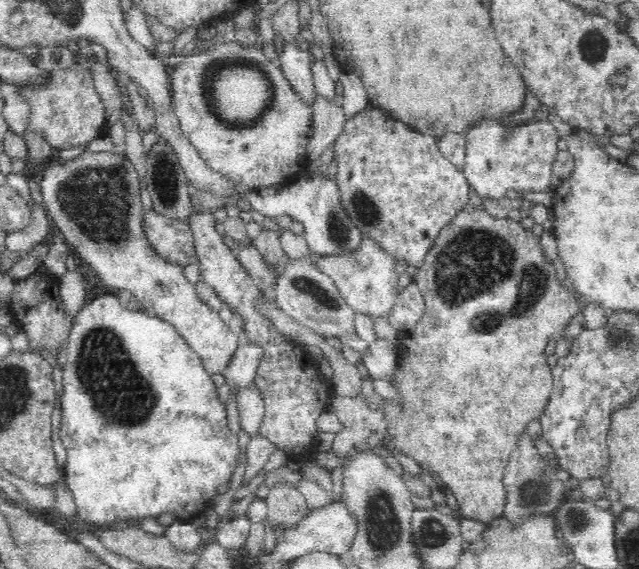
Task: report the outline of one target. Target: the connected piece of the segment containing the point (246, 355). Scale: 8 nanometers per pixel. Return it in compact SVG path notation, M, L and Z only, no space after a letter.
M242 337L237 342L237 348L231 361L225 368L224 382L229 386L230 394L237 394L241 389L246 389L254 384L256 366L260 360L259 347L244 342Z

